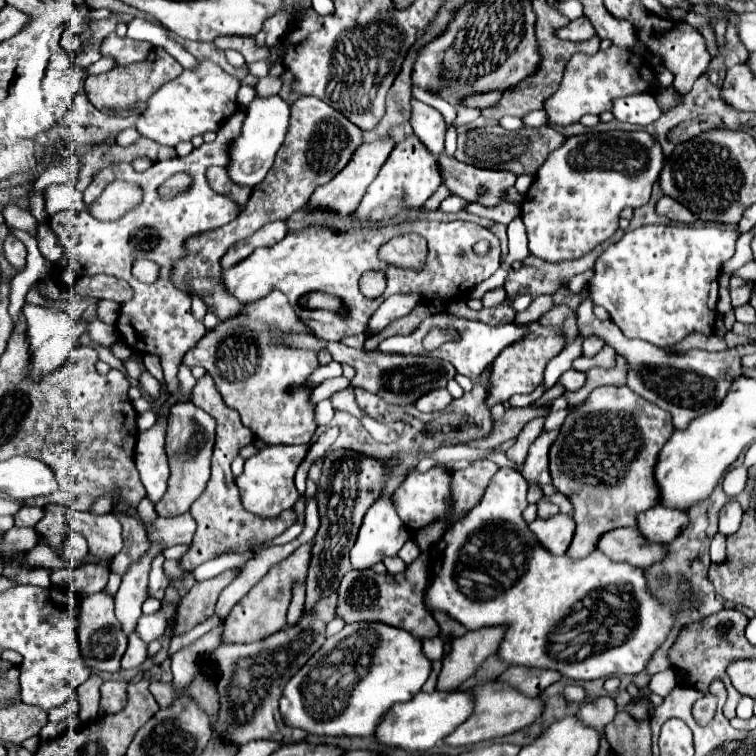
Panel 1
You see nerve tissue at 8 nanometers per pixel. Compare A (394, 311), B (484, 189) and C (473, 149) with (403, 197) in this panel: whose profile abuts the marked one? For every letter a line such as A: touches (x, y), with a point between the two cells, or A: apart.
A: apart
B: touches (439, 170)
C: apart

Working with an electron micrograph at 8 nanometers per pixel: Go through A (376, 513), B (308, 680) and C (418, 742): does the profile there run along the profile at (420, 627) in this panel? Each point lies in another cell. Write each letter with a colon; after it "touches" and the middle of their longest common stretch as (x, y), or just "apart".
A: touches (362, 569)
B: touches (387, 625)
C: apart

